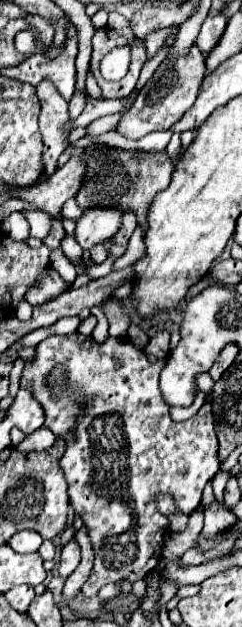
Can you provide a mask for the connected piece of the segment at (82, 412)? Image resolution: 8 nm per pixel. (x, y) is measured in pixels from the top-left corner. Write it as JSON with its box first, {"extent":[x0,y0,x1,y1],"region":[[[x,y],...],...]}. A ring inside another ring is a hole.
{"extent":[21,332,217,596],"region":[[[79,332],[73,334],[53,334],[47,336],[37,346],[37,356],[31,364],[25,366],[21,388],[27,388],[45,410],[45,426],[63,437],[67,450],[61,458],[61,468],[69,484],[71,506],[81,514],[83,522],[89,528],[89,538],[95,550],[95,566],[89,580],[83,584],[83,596],[97,596],[99,588],[109,582],[137,582],[147,578],[161,560],[161,548],[169,528],[169,520],[155,508],[155,492],[171,492],[177,506],[191,514],[199,502],[205,484],[217,474],[217,436],[213,426],[213,414],[209,404],[203,406],[193,418],[185,422],[173,422],[169,416],[169,406],[163,402],[159,390],[159,374],[165,366],[165,360],[151,364],[143,350],[131,346],[127,340],[109,338],[105,344],[95,344],[89,336]],[[119,360],[121,368],[115,368]],[[55,366],[65,368],[65,386],[59,396],[53,396],[47,390],[47,376]]]}

